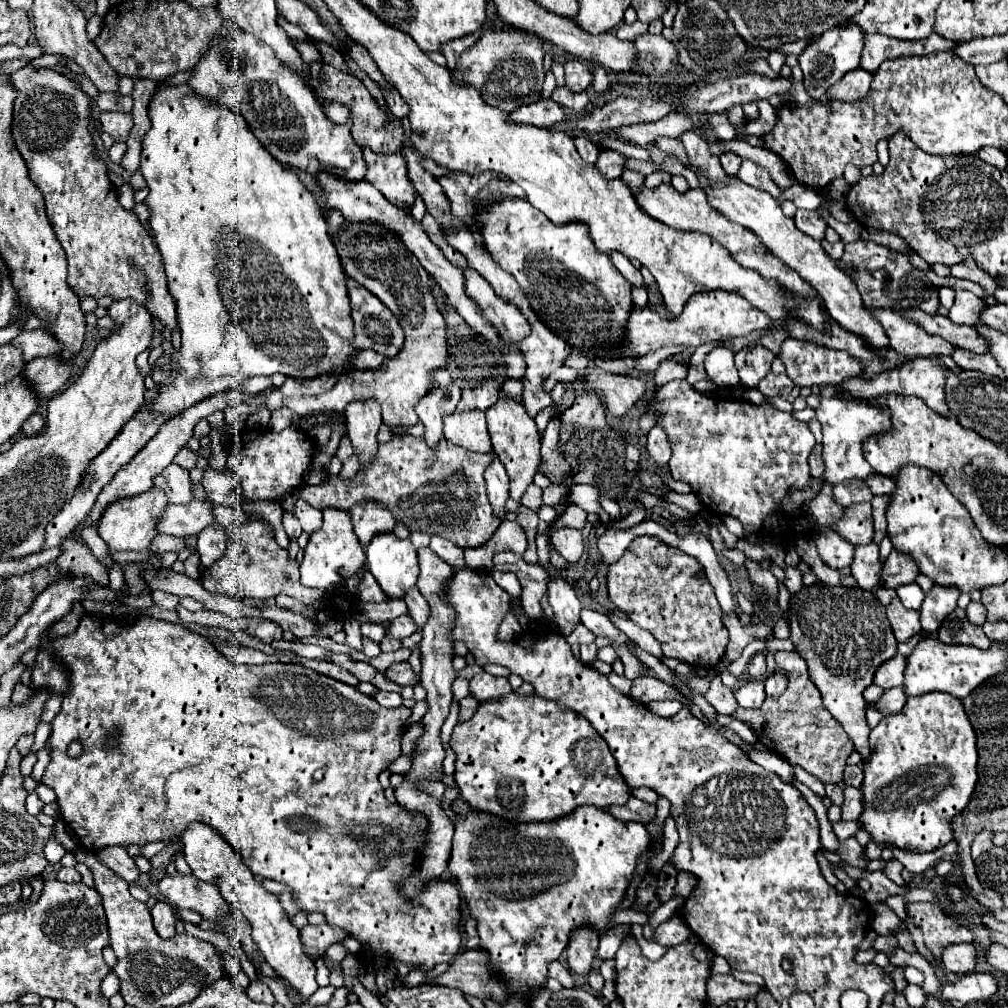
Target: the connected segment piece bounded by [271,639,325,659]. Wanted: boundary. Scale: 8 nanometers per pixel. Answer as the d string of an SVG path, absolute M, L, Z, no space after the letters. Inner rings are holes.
M273 641L271 643L273 649L277 651L283 651L283 653L297 653L301 657L315 657L315 659L323 659L323 649L321 647L315 647L315 645L307 645L307 643L289 643L289 641Z

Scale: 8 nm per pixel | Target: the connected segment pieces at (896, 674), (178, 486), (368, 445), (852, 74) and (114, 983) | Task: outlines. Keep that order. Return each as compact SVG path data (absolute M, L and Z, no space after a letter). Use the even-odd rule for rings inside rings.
M895 655L891 659L887 659L885 663L879 665L879 669L875 671L875 685L889 689L889 687L897 687L903 685L903 677L905 677L905 665L907 659L903 655Z
M171 463L153 479L153 487L161 489L169 503L189 503L193 501L193 483L189 479L189 471Z
M355 401L345 409L347 437L353 443L353 455L359 459L361 471L377 457L377 431L381 427L381 411L375 401Z
M853 69L849 73L845 73L845 77L841 77L835 85L829 87L827 97L829 99L839 99L845 103L859 103L869 95L871 89L871 81L873 75L865 69Z
M111 971L105 979L103 979L103 985L101 985L101 991L105 993L105 997L111 997L111 995L115 995L117 991L119 991L119 977Z

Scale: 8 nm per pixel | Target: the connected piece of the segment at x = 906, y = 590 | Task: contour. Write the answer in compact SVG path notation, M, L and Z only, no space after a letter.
M909 583L909 585L897 589L897 597L901 599L901 603L903 603L907 609L919 609L925 593L921 591L921 587L919 587L917 583Z

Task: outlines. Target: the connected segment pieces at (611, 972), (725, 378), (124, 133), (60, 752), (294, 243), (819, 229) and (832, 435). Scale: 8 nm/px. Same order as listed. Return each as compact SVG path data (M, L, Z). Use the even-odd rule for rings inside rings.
M605 959L605 961L601 963L601 969L599 969L599 973L603 975L603 979L605 979L605 981L615 981L615 977L617 977L615 959Z
M715 347L705 357L705 371L709 379L717 385L735 385L739 383L737 369L733 365L733 351L727 347Z
M101 113L101 131L109 133L115 141L127 141L133 129L131 113Z
M85 615L83 621L79 623L77 631L71 633L69 637L59 637L53 641L53 647L57 651L57 657L69 665L71 677L71 693L63 699L61 713L53 719L51 723L51 763L45 769L45 775L41 783L51 787L57 795L59 811L63 821L73 829L77 841L81 843L83 849L97 853L99 849L107 845L145 845L149 841L169 841L177 839L185 833L187 825L193 821L203 821L217 829L231 845L233 849L241 855L245 865L259 877L265 879L275 879L285 885L289 885L295 891L295 897L301 905L301 909L313 913L323 913L327 923L333 927L339 927L347 931L349 937L357 939L361 943L361 957L369 965L375 957L383 957L385 961L401 961L411 965L413 969L429 971L437 963L443 961L453 961L457 953L461 951L461 897L457 891L457 885L453 881L445 879L431 879L421 885L421 891L415 895L415 899L405 899L401 895L401 881L413 877L417 873L417 859L421 857L421 847L425 845L425 829L429 827L429 821L423 813L419 811L409 811L403 809L397 803L389 803L383 795L383 787L379 785L379 773L385 771L399 755L401 755L401 737L405 731L405 721L411 717L409 707L383 707L375 701L375 697L361 693L357 687L341 683L337 679L331 679L327 675L315 673L313 669L293 665L293 663L265 663L265 665L237 665L223 653L219 653L203 635L197 635L183 625L167 623L167 621L157 621L157 619L147 619L141 617L133 625L121 627L115 623L111 617L105 615ZM119 729L121 737L115 741L115 747L105 751L105 737L109 731ZM79 739L83 743L83 755L77 759L71 759L67 755L67 745ZM317 769L325 769L325 777L321 781L313 779L313 773ZM291 819L301 819L309 823L313 829L309 831L299 831L295 825L291 827Z
M189 85L179 87L159 87L149 103L149 119L151 129L147 131L143 139L143 153L141 153L141 173L147 181L149 195L145 203L153 211L149 225L153 229L155 243L159 247L165 275L167 275L167 287L169 293L175 299L177 305L177 323L181 329L181 349L175 353L173 361L179 363L181 371L175 371L171 385L159 385L157 393L153 397L153 411L173 415L177 411L187 409L189 405L195 405L197 401L211 397L215 393L223 393L227 389L233 389L237 385L243 385L243 379L255 377L255 375L273 375L283 373L285 377L293 379L315 379L321 375L347 375L351 371L353 357L359 355L359 351L353 347L353 319L349 309L349 295L347 295L347 275L341 267L341 261L337 257L335 245L329 237L325 215L321 207L317 205L317 199L313 193L299 181L299 177L285 169L269 151L249 133L249 127L245 125L243 117L237 117L237 113L225 109L219 103L209 103L209 99L197 97Z
M797 209L795 213L795 223L797 227L807 233L809 237L813 239L823 239L825 237L825 229L827 229L827 223L817 215L817 211L807 211L807 209Z
M831 397L831 399L821 399L819 409L815 411L817 421L823 427L823 461L825 461L825 481L839 485L847 479L859 477L867 479L873 475L873 467L867 463L863 457L863 443L871 435L887 433L893 429L891 423L891 411L885 405L879 403L869 403L863 401L861 397Z

